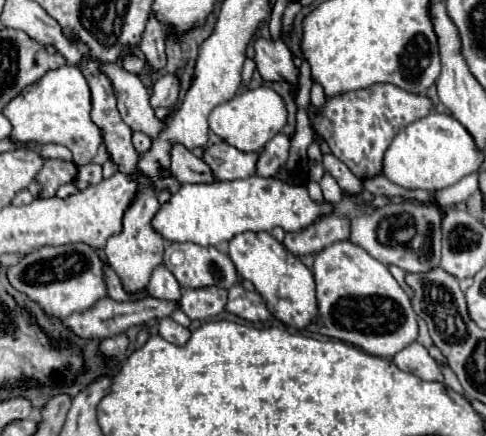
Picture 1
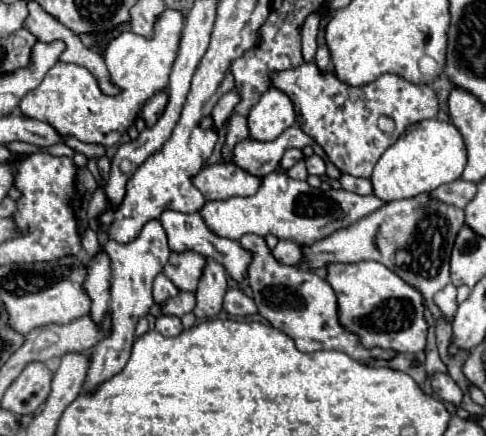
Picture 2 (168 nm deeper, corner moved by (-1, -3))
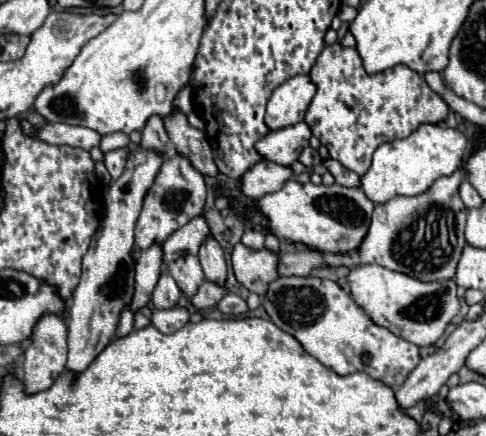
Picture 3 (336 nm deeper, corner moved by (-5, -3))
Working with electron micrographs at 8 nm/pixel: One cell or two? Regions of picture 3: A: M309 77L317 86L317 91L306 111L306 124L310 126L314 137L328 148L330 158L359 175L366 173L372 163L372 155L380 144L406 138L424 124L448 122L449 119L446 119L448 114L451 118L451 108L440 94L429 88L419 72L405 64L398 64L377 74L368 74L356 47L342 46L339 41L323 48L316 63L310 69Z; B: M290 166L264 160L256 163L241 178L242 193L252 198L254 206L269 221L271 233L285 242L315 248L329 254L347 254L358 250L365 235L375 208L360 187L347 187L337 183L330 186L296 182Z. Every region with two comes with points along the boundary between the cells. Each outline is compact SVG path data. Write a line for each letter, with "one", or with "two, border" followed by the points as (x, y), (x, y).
A: one
B: two, border (293, 178), (289, 178), (279, 189), (266, 193), (255, 201)

